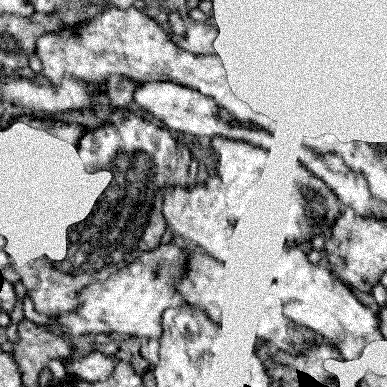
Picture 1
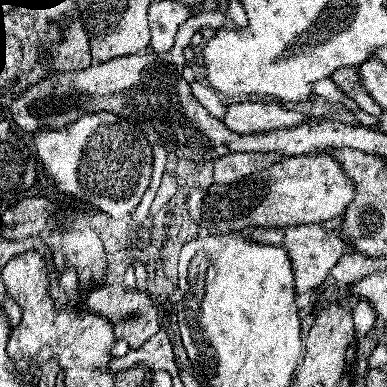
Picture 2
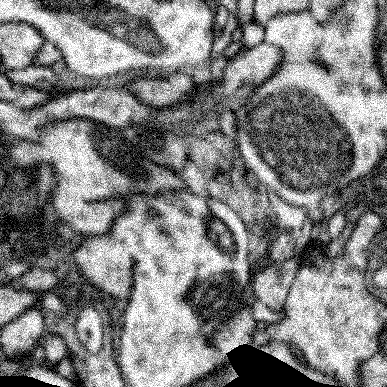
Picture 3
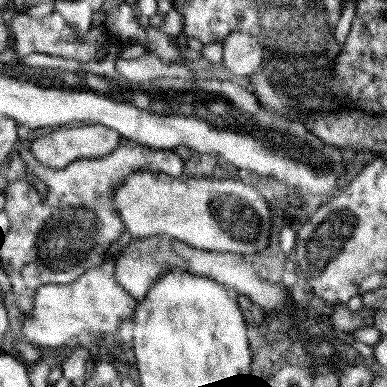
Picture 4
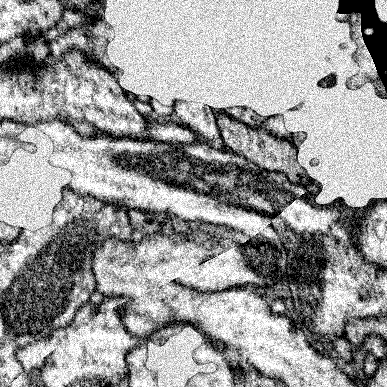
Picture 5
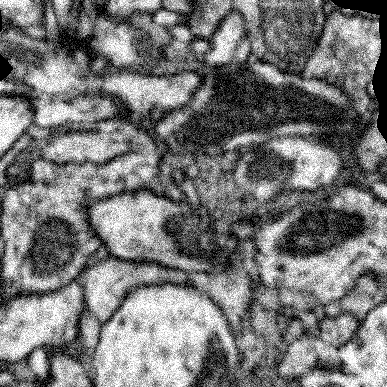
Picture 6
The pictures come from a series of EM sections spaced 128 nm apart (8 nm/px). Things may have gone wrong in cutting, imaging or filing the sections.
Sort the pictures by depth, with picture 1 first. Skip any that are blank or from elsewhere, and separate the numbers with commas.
1, 5, 4, 6, 2, 3

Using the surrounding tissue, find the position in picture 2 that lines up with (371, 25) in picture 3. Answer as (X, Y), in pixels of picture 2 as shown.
(34, 68)

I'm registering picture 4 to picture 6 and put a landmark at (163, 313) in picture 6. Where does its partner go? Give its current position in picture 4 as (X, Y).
(187, 289)

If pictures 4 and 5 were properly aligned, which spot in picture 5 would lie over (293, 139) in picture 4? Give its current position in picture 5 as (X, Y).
(251, 185)

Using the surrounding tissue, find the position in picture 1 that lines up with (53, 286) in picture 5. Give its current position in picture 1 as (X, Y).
(113, 232)

